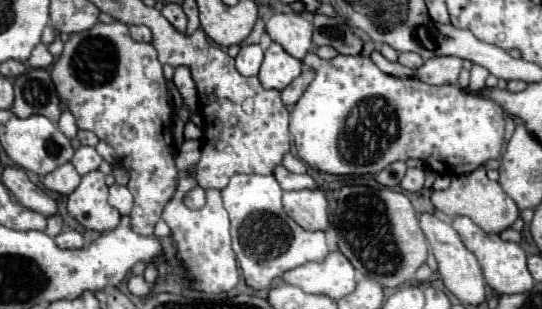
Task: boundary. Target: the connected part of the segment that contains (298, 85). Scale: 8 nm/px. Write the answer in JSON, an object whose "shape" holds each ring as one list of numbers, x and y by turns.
{"shape":[[305,70,305,72,301,72,301,74,299,74,287,88,281,90,281,98,283,98,283,102,285,102,287,106,293,106,293,104,303,96,303,92,305,92,307,86,311,84,313,76,315,76,313,70]]}

